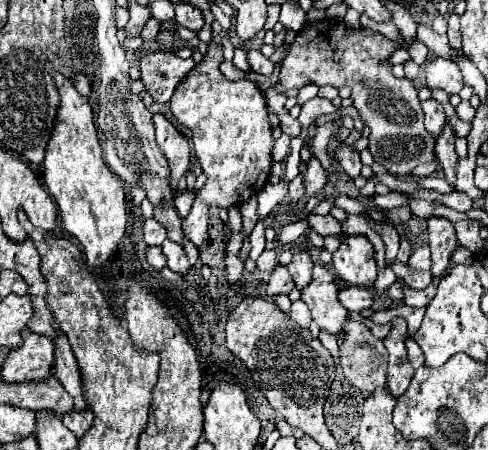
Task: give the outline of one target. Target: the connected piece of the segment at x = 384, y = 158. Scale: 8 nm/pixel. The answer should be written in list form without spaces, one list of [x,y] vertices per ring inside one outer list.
[[[325,17],[317,23],[306,24],[304,28],[297,33],[297,37],[291,45],[291,51],[283,59],[279,83],[285,89],[301,89],[309,83],[313,83],[317,87],[331,85],[337,89],[341,89],[345,85],[351,87],[353,107],[359,111],[361,121],[371,129],[371,133],[367,137],[369,139],[367,149],[371,151],[373,159],[377,163],[381,163],[391,175],[403,177],[403,175],[409,175],[417,165],[435,161],[435,141],[423,125],[423,111],[419,105],[417,89],[415,89],[413,81],[393,77],[391,65],[387,63],[387,57],[391,57],[393,51],[397,51],[401,45],[383,37],[381,33],[371,31],[371,29],[351,29],[343,23],[343,19],[335,19],[335,17]]]

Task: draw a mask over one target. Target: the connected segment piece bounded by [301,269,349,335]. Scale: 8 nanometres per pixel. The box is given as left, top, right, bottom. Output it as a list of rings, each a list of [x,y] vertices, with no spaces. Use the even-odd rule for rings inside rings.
[[[327,269],[327,289],[325,289],[325,275],[323,273],[315,273],[313,283],[319,289],[303,289],[301,299],[309,305],[311,315],[317,321],[317,325],[321,329],[337,335],[341,325],[349,319],[347,309],[337,299],[339,285],[329,269]]]

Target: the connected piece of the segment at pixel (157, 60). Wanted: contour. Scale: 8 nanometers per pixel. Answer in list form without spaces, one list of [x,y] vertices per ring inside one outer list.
[[[143,51],[139,71],[141,83],[155,103],[167,103],[177,83],[195,67],[193,59],[179,59],[171,51]]]

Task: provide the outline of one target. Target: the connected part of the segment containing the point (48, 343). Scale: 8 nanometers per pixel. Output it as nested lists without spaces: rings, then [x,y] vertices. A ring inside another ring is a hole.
[[[23,329],[23,345],[9,351],[1,365],[1,377],[7,383],[45,379],[53,367],[53,341],[45,335]]]

